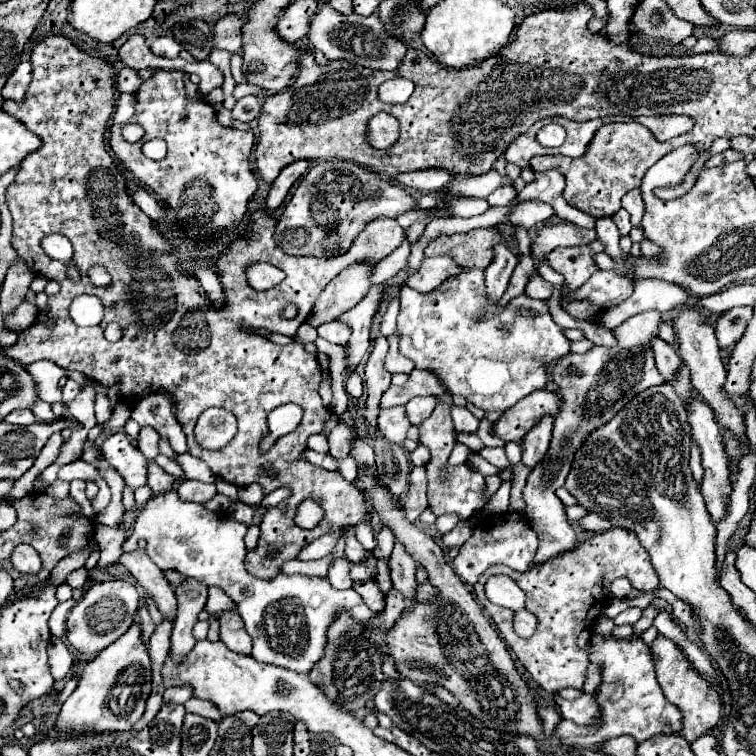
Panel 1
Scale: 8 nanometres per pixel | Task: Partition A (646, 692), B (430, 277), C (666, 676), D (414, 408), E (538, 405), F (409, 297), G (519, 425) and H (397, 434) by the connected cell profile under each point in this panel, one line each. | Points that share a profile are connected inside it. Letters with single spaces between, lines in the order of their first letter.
A
B
C
D
E G
F
H

